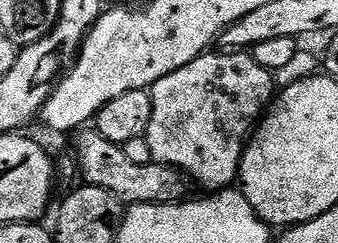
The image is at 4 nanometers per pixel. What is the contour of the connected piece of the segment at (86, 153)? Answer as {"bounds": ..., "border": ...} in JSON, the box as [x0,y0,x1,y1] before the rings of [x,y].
{"bounds":[75,129,188,205],"border":[[[94,129],[80,130],[75,137],[75,155],[79,158],[79,171],[83,174],[84,184],[113,193],[124,205],[175,205],[184,198],[182,195],[186,193],[188,184],[175,168],[154,161],[149,165],[137,165],[125,157],[120,144],[105,141],[105,137]]]}

